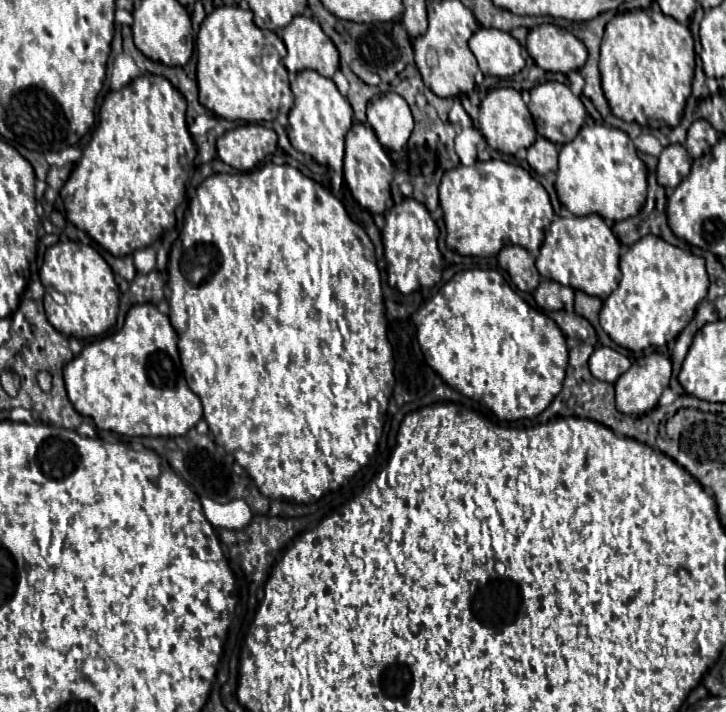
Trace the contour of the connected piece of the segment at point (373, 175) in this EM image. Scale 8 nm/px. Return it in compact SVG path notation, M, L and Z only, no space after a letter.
M354 124L345 138L345 154L343 175L352 196L358 204L370 212L382 214L386 210L386 202L390 200L390 182L393 180L395 168L386 148L378 142L370 124Z

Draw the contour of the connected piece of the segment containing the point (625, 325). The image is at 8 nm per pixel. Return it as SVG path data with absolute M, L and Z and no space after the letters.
M646 234L620 258L622 278L618 288L604 298L600 326L622 348L640 352L674 340L692 320L698 302L708 294L708 272L704 258L668 244L660 236Z

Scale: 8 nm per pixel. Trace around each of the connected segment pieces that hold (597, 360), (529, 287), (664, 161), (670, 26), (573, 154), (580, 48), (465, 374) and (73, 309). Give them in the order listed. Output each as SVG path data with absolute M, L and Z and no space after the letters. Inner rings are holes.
M598 346L590 356L590 372L602 382L616 382L618 376L624 374L624 370L628 368L630 360L624 354L606 346Z
M504 246L498 252L498 266L508 272L510 280L522 292L532 292L540 284L540 274L534 266L534 256L522 246Z
M682 144L666 146L658 160L658 184L664 188L676 188L686 176L692 166L692 158Z
M658 8L616 14L602 38L602 90L612 112L648 128L674 128L682 118L694 76L694 38L690 30Z
M606 124L582 126L572 142L560 146L556 192L574 216L600 214L604 220L626 220L644 206L646 166L624 130Z
M540 24L530 30L526 40L534 62L546 72L568 74L586 62L586 46L568 30L554 24Z
M496 270L458 272L412 316L426 362L460 394L484 402L500 420L534 418L562 390L568 346L558 324L530 308Z
M72 240L50 246L44 254L44 264L40 268L40 282L46 290L44 294L46 316L58 332L74 338L90 338L108 332L108 328L116 322L118 284L106 260L92 246L78 244ZM54 290L62 294L64 302L54 302L52 298Z

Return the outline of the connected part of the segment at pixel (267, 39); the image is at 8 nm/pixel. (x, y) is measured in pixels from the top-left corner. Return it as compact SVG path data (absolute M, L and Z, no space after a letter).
M220 6L208 14L196 36L198 48L198 88L200 104L226 120L264 122L274 120L280 112L288 114L294 106L294 94L290 90L288 70L282 64L286 54L284 42L270 30L260 30L254 24L254 14L240 6Z

